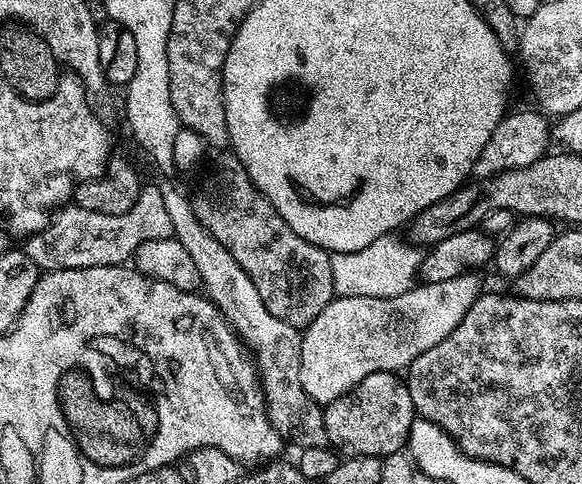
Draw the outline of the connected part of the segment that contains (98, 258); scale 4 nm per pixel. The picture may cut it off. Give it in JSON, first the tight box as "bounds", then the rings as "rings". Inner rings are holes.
{"bounds":[25,184,173,271],"rings":[[[144,184],[137,203],[125,215],[101,215],[78,207],[64,208],[46,229],[26,238],[25,252],[43,271],[121,265],[134,258],[141,243],[149,239],[165,239],[172,234],[173,219],[169,219],[169,210],[165,207],[164,190]]]}

